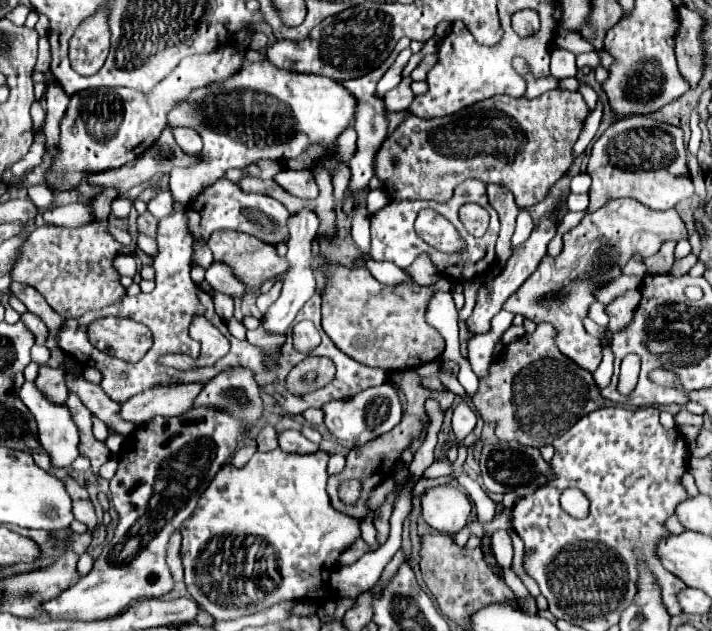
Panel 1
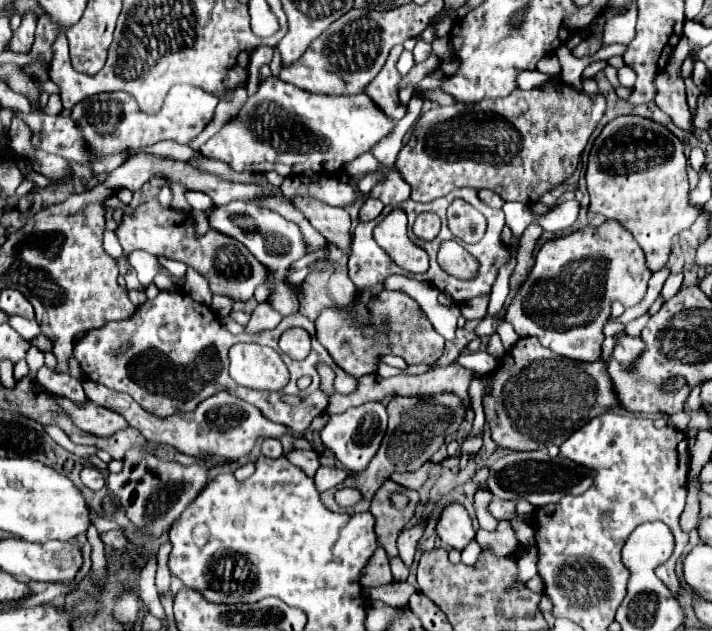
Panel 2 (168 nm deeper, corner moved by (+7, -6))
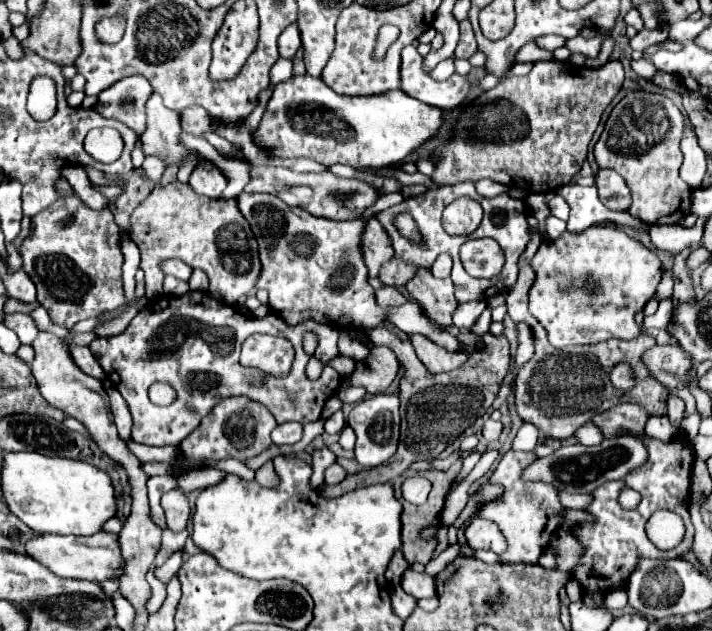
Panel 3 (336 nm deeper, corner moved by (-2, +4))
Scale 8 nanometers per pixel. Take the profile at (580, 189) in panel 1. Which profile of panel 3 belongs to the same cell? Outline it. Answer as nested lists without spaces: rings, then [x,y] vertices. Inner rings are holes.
[[[555,196],[555,198],[549,202],[549,208],[551,208],[551,214],[557,216],[559,220],[567,220],[567,218],[569,218],[569,204],[565,202],[563,196]]]

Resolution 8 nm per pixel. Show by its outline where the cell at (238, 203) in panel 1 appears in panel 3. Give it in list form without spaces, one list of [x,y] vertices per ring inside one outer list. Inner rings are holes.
[[[243,192],[237,196],[237,206],[239,206],[239,212],[243,214],[243,218],[253,228],[253,234],[259,242],[259,256],[261,256],[263,272],[259,276],[257,288],[265,288],[269,292],[269,306],[287,324],[299,324],[307,318],[313,318],[313,320],[327,322],[327,324],[341,324],[341,326],[353,326],[359,330],[367,330],[367,328],[377,326],[383,318],[389,318],[403,332],[425,334],[435,344],[441,344],[443,348],[453,350],[453,352],[461,352],[459,348],[463,344],[459,344],[459,338],[451,332],[435,328],[435,324],[431,324],[423,316],[419,304],[405,302],[403,306],[389,308],[389,310],[379,308],[375,304],[375,290],[367,284],[367,268],[359,256],[359,238],[361,238],[359,232],[363,232],[363,224],[365,224],[363,220],[335,222],[329,218],[317,218],[303,208],[287,206],[281,198],[271,196],[271,194],[245,194]]]

